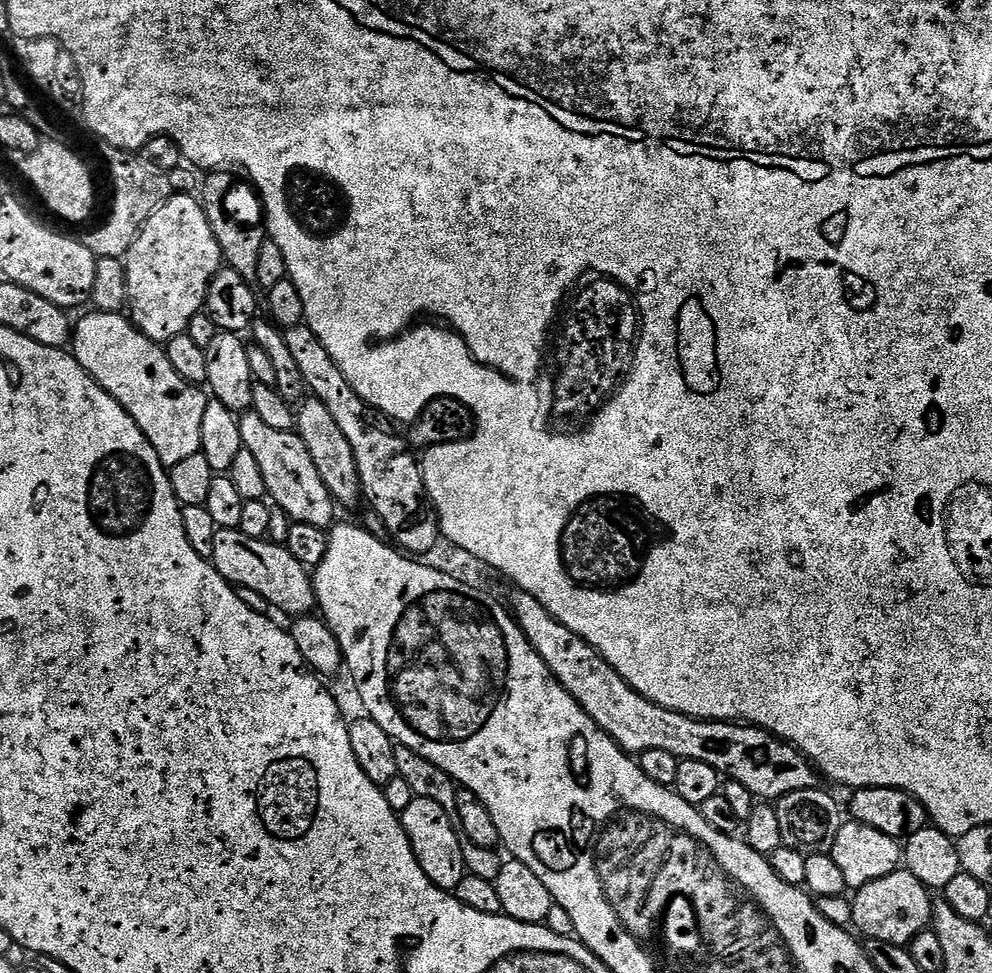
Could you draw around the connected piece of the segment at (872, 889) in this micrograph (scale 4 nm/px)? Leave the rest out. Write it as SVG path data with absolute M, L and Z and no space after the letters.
M901 866L886 874L886 878L874 878L874 882L866 882L866 886L855 889L851 897L851 927L861 937L869 940L907 946L919 932L925 931L931 925L933 899L933 893L928 887L918 882L914 874Z

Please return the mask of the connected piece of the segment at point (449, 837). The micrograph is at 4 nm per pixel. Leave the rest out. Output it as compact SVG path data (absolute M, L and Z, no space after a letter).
M428 795L415 797L404 812L399 813L400 825L410 838L410 846L414 850L414 858L418 858L418 866L426 873L426 878L434 882L444 892L455 893L458 882L466 875L462 858L462 836L458 831L454 818L438 806Z

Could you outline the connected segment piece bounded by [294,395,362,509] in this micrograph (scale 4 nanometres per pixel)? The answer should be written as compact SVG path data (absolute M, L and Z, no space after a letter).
M309 395L299 401L296 413L296 435L306 442L306 450L310 450L310 458L314 461L314 467L326 482L326 490L330 490L333 500L341 509L356 508L362 504L360 479L358 478L358 466L354 462L354 450L350 450L350 442L346 434L342 434L338 422L330 414L330 410L317 396Z

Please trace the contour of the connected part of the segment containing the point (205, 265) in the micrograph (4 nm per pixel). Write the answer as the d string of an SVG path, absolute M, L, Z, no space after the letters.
M173 194L172 197L165 202L158 210L154 210L154 214L147 222L144 223L144 229L136 235L136 241L130 246L127 257L124 260L124 269L126 270L126 282L128 283L128 307L127 311L130 313L130 319L142 334L146 334L151 340L157 342L167 342L170 338L175 336L183 336L188 331L191 319L195 315L202 312L204 308L204 299L208 296L208 287L216 273L222 267L222 257L220 253L219 244L216 241L214 230L211 229L211 224L207 220L205 206L195 195L181 195Z

